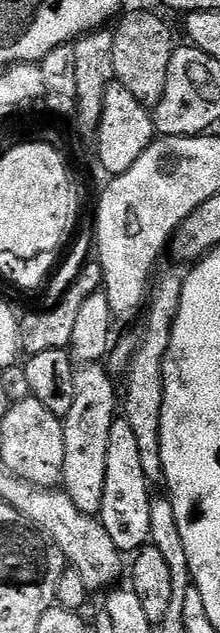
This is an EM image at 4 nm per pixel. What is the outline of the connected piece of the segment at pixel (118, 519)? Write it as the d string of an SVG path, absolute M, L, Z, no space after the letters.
M123 418L113 421L111 436L107 438L107 476L103 481L103 506L99 513L99 519L107 534L111 534L111 542L122 554L136 554L150 543L151 534L151 506L154 499L149 494L149 476L145 473L147 461L139 458L139 446L135 434L131 431L131 422Z

